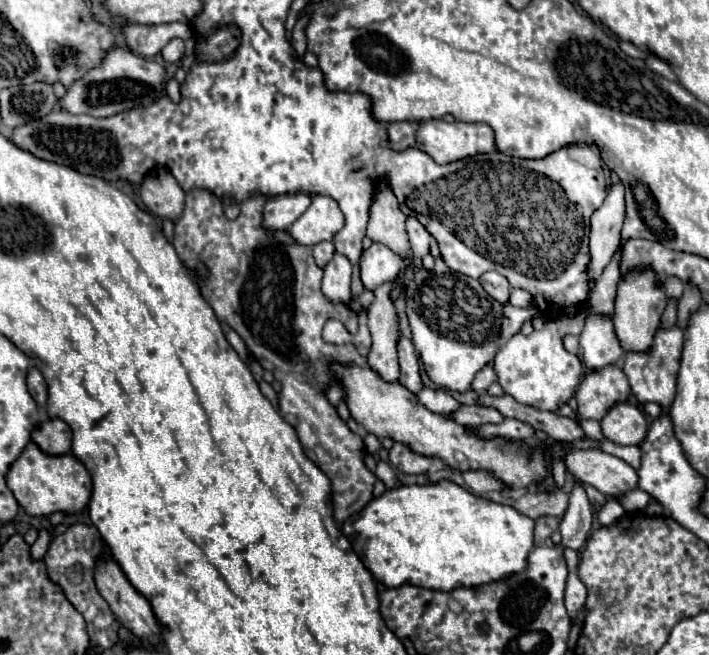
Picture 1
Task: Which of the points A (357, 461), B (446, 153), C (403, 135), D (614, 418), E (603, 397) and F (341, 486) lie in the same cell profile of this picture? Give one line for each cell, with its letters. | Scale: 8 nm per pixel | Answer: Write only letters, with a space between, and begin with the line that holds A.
A F
B
C
D
E

